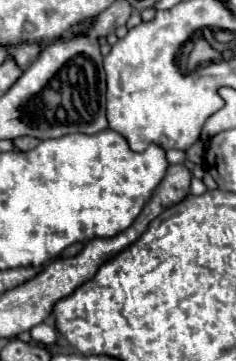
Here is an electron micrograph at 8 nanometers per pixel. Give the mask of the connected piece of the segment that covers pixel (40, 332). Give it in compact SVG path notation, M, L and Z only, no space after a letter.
M41 323L39 327L35 325L35 327L31 329L31 337L33 337L35 341L45 343L45 345L59 345L59 335L57 335L57 331L55 331L51 325L47 325L47 323Z

